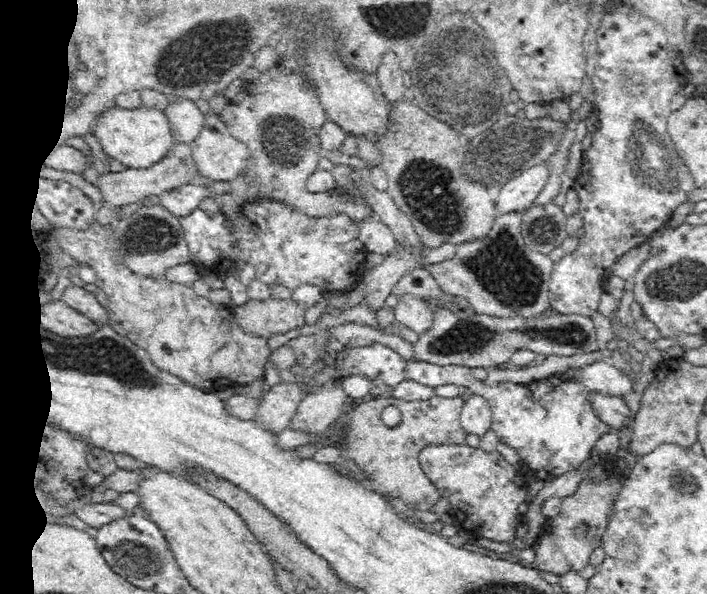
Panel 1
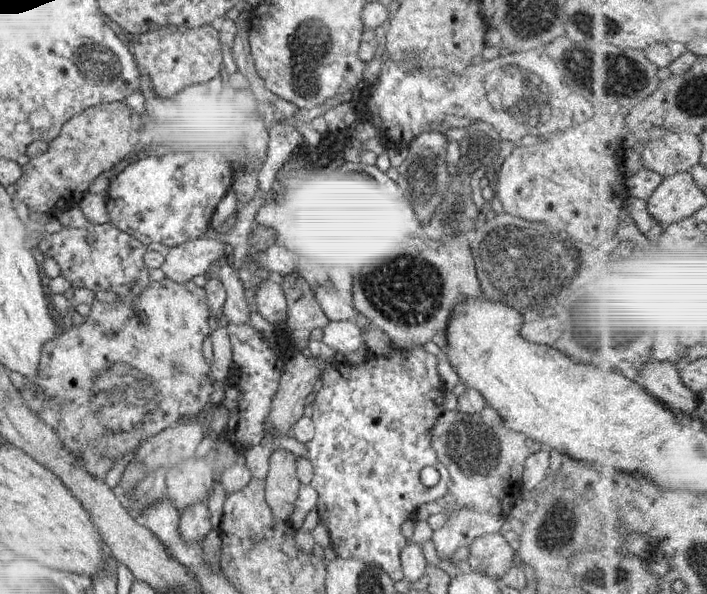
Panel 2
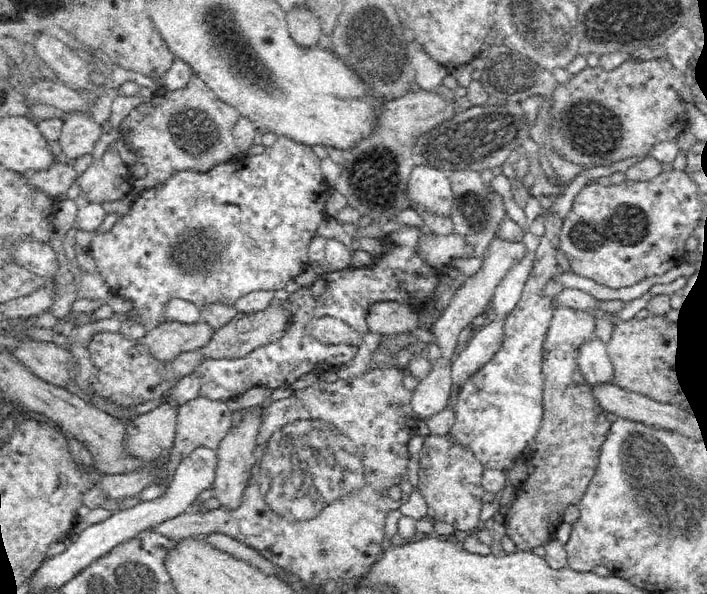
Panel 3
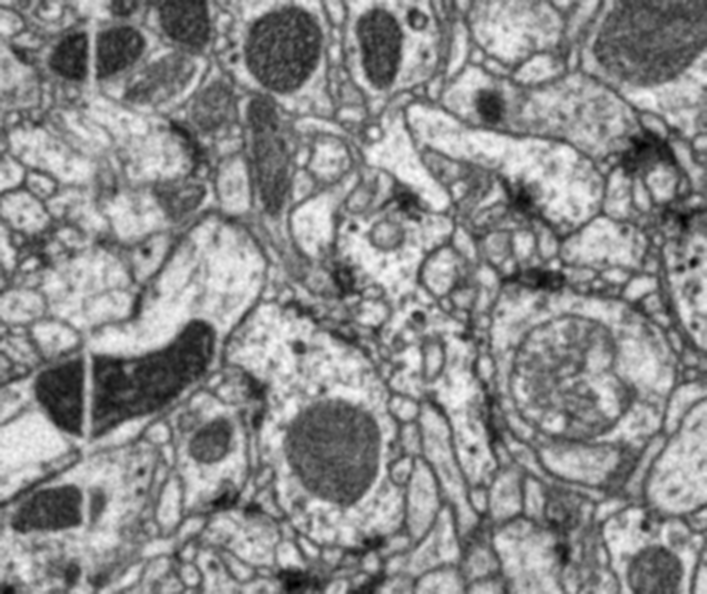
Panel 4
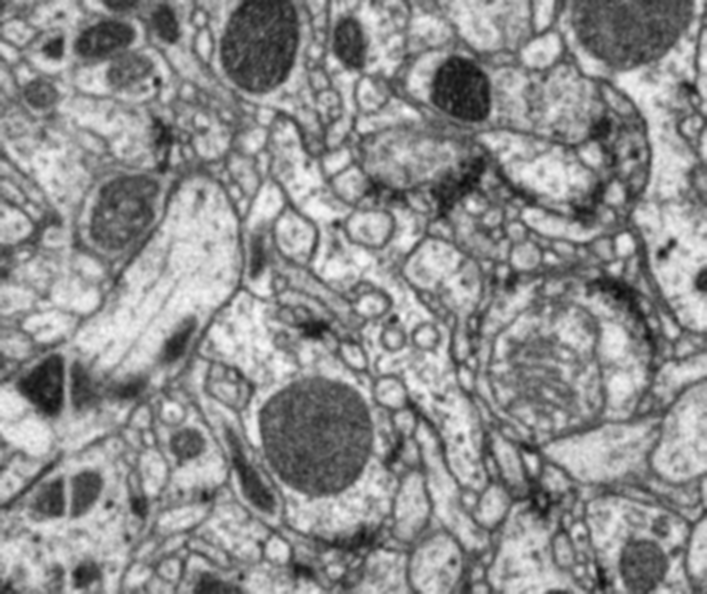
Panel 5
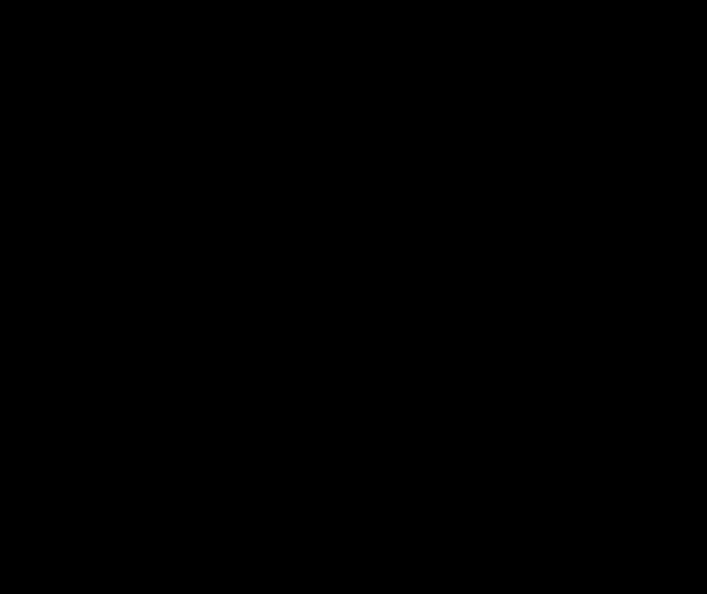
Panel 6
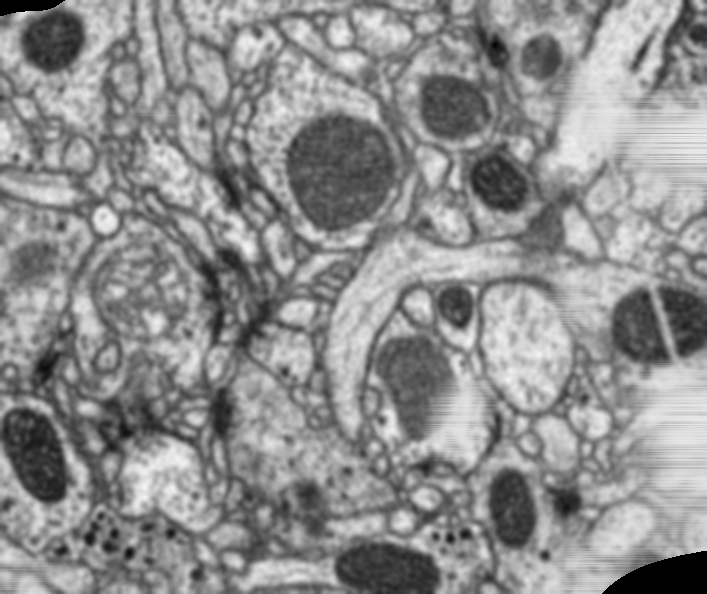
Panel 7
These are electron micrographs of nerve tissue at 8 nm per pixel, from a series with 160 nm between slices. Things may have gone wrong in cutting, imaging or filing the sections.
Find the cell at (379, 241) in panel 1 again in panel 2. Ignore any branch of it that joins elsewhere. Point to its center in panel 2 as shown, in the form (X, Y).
(341, 336)

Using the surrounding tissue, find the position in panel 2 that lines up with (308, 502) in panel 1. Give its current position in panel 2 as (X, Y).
(104, 436)

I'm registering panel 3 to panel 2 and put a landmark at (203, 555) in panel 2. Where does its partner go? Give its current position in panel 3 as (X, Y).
(143, 418)

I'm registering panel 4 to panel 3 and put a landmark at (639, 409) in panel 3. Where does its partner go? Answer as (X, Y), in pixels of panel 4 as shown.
(562, 40)

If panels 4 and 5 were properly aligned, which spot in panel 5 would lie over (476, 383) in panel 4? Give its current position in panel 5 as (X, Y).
(457, 372)

